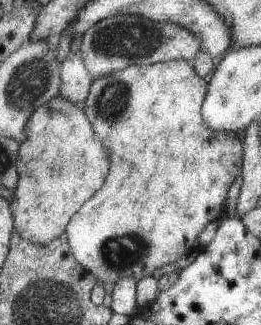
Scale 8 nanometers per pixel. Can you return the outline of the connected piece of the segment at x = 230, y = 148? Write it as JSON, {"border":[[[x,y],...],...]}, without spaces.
{"border":[[[171,60],[168,62],[157,62],[147,66],[131,66],[127,69],[115,72],[105,78],[95,80],[90,89],[89,97],[86,101],[87,117],[91,119],[95,133],[103,145],[107,147],[107,153],[111,155],[111,175],[102,189],[83,205],[79,213],[74,215],[67,226],[66,234],[71,246],[71,251],[87,271],[90,271],[97,277],[99,282],[115,285],[118,281],[125,278],[133,278],[137,283],[139,280],[151,277],[157,269],[177,263],[181,257],[189,255],[191,251],[200,251],[199,233],[203,233],[207,224],[211,221],[219,221],[219,217],[225,213],[225,201],[229,193],[229,183],[233,183],[239,175],[242,175],[242,159],[244,156],[243,136],[230,134],[227,132],[213,131],[204,120],[202,107],[208,94],[209,80],[203,78],[195,71],[194,65],[187,60]]]}

